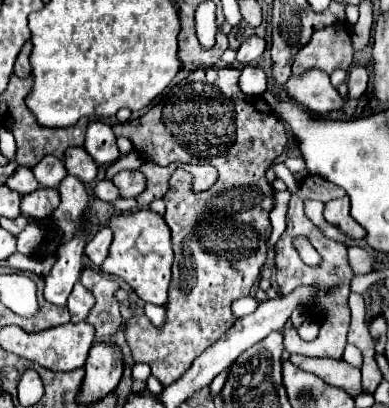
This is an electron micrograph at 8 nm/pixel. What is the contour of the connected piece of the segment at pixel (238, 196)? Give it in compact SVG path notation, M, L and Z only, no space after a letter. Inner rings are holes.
M237 67L197 69L187 79L171 87L161 97L161 101L153 105L145 115L141 115L135 121L115 125L117 135L127 137L143 159L151 159L159 165L169 165L173 161L211 163L219 171L217 183L209 191L193 193L191 189L171 189L163 197L167 205L163 217L171 229L171 241L175 251L167 319L161 327L155 327L149 319L131 317L125 327L125 337L133 349L135 361L147 363L151 367L151 375L155 375L163 387L179 379L179 375L183 375L185 369L189 369L191 363L211 343L221 339L221 335L237 321L237 317L231 311L231 303L251 293L251 289L259 281L261 267L267 261L265 241L269 241L271 237L269 213L273 209L273 187L269 185L265 171L285 151L287 133L285 123L275 115L275 111L265 103L263 97L251 97L239 89L239 75L241 69Z

